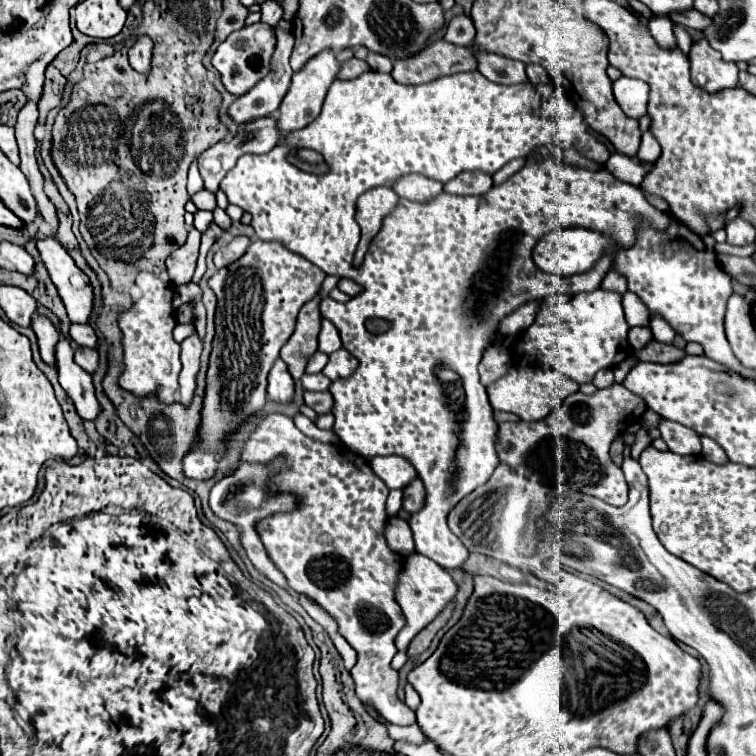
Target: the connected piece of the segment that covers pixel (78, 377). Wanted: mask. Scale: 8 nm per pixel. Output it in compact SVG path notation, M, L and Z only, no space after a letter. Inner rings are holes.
M59 339L57 343L57 373L59 373L59 385L67 391L67 395L73 399L75 409L83 421L93 421L101 407L95 399L95 389L91 383L91 375L81 369L73 361L73 349L69 339Z

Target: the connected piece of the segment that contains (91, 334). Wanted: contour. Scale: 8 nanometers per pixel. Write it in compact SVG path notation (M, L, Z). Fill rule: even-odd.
M73 323L71 329L69 329L69 335L81 347L93 347L93 349L97 347L97 335L95 335L95 331L89 325Z

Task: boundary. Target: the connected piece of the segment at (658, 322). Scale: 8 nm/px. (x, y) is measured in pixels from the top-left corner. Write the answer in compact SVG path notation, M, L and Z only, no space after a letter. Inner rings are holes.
M659 315L651 317L651 333L661 343L673 343L673 337L675 337L675 331L671 329L671 325Z

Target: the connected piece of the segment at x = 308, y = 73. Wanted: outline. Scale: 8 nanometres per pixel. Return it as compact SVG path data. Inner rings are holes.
M327 49L327 51L321 51L319 55L315 55L301 71L293 73L291 87L289 87L287 95L283 97L281 107L279 107L277 129L283 131L283 133L291 133L291 131L297 131L297 129L307 127L321 113L321 105L325 101L327 89L335 81L337 71L339 71L339 63L335 59L335 53Z

